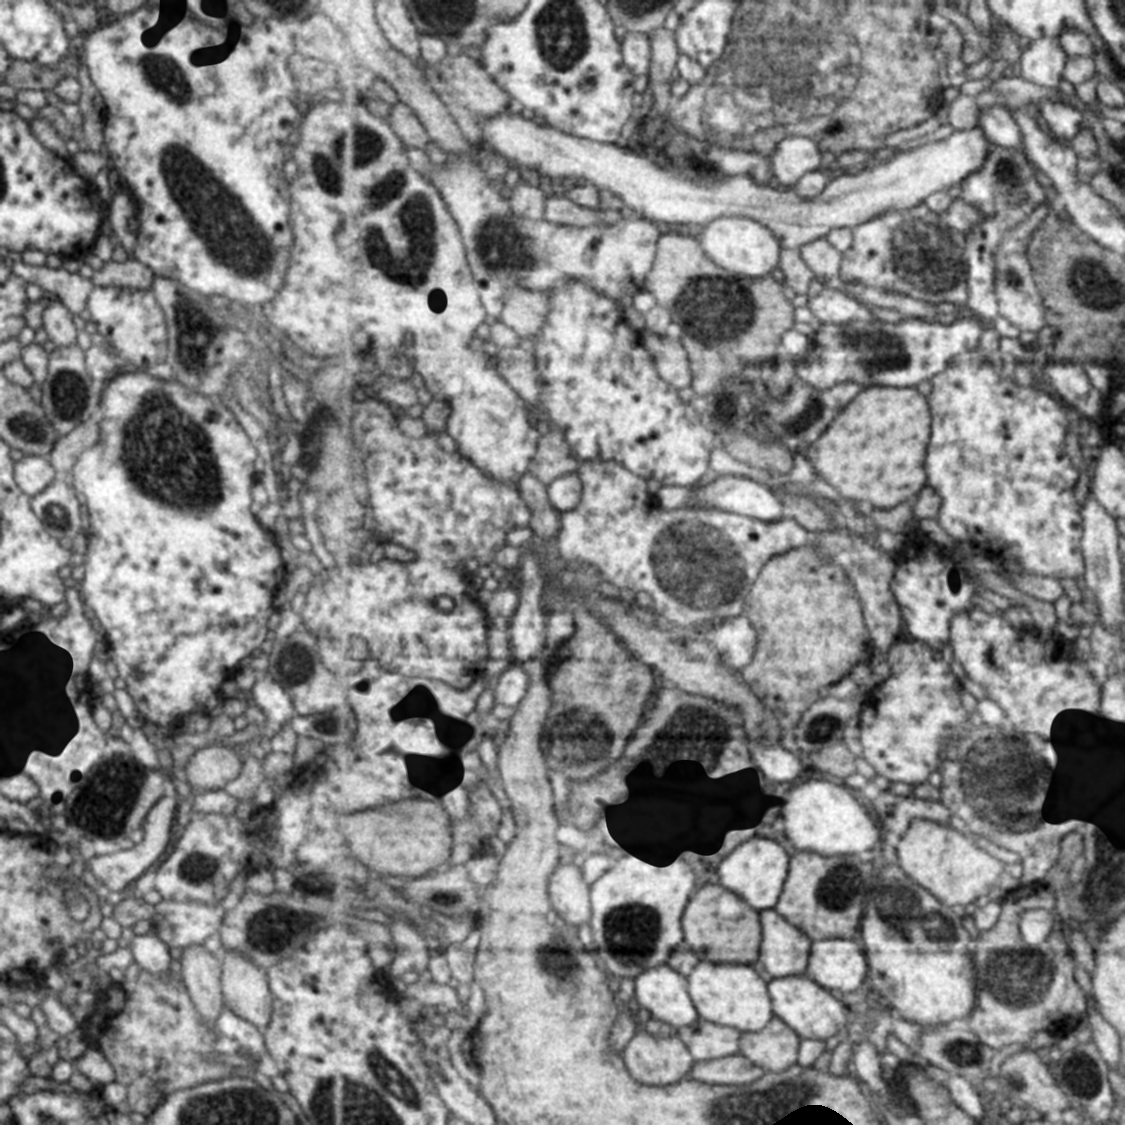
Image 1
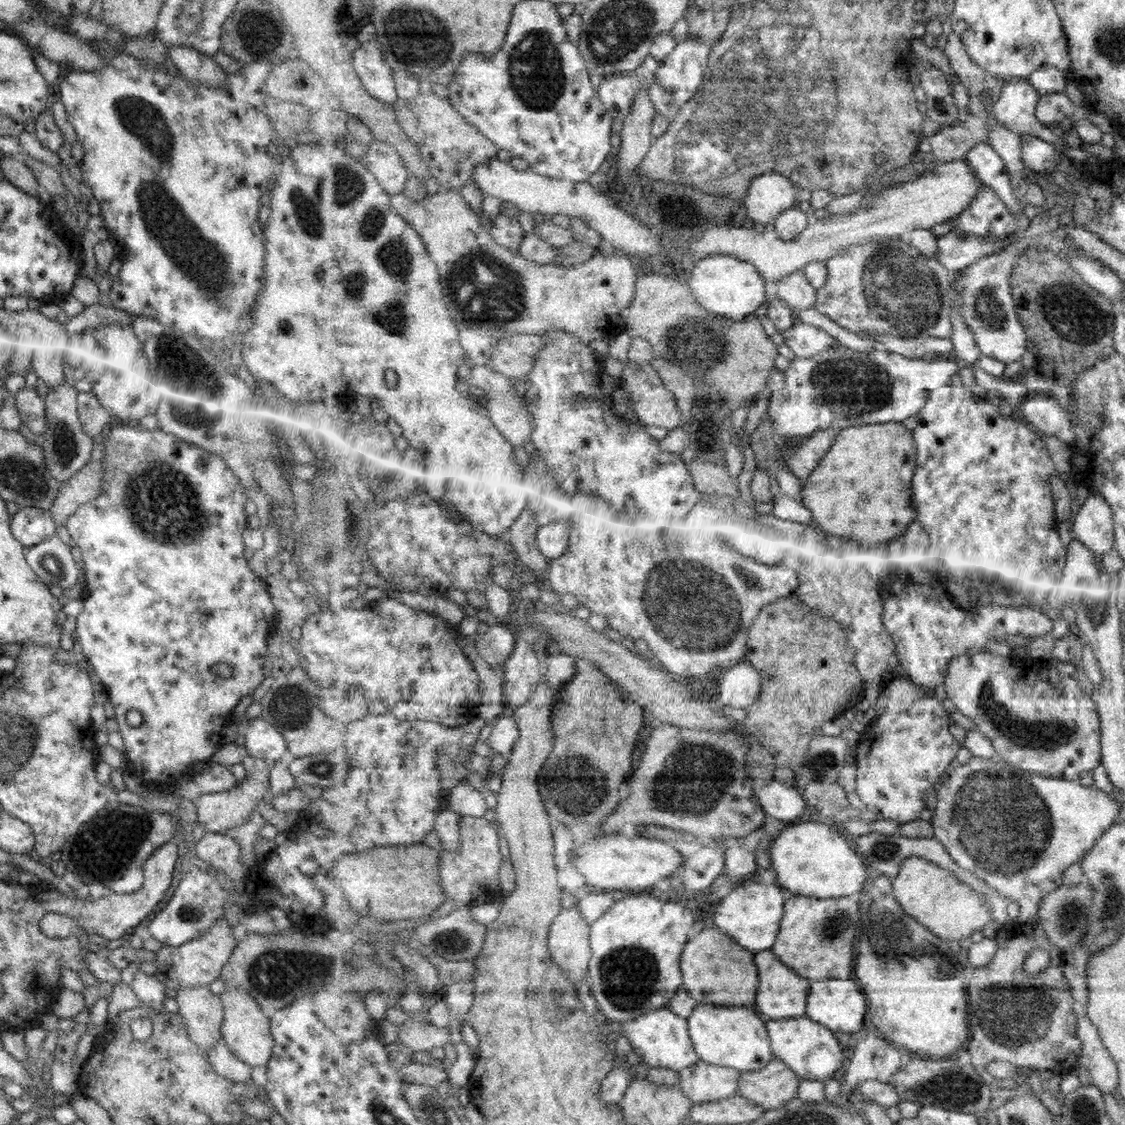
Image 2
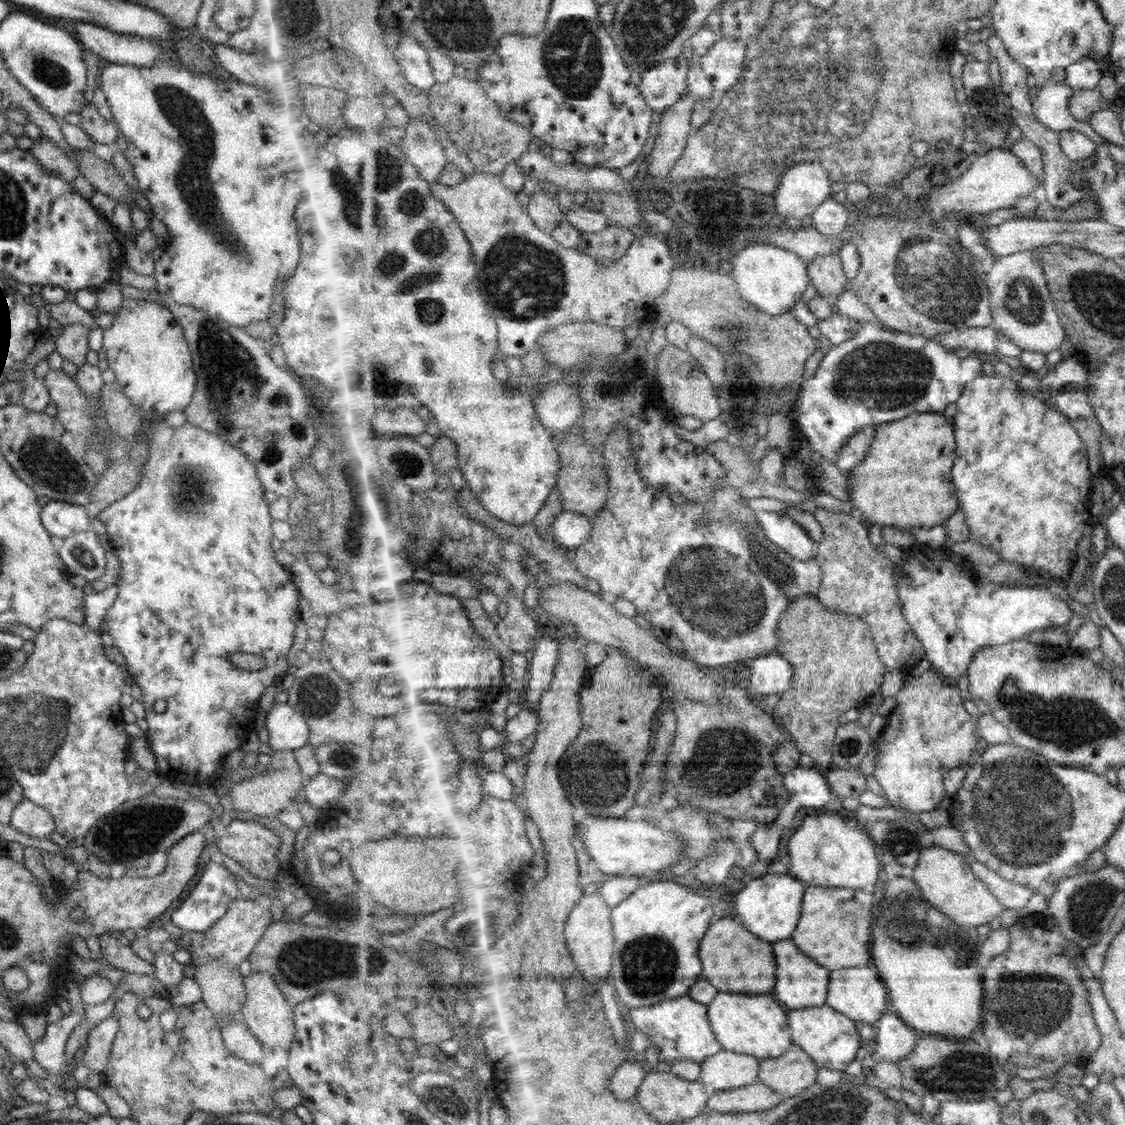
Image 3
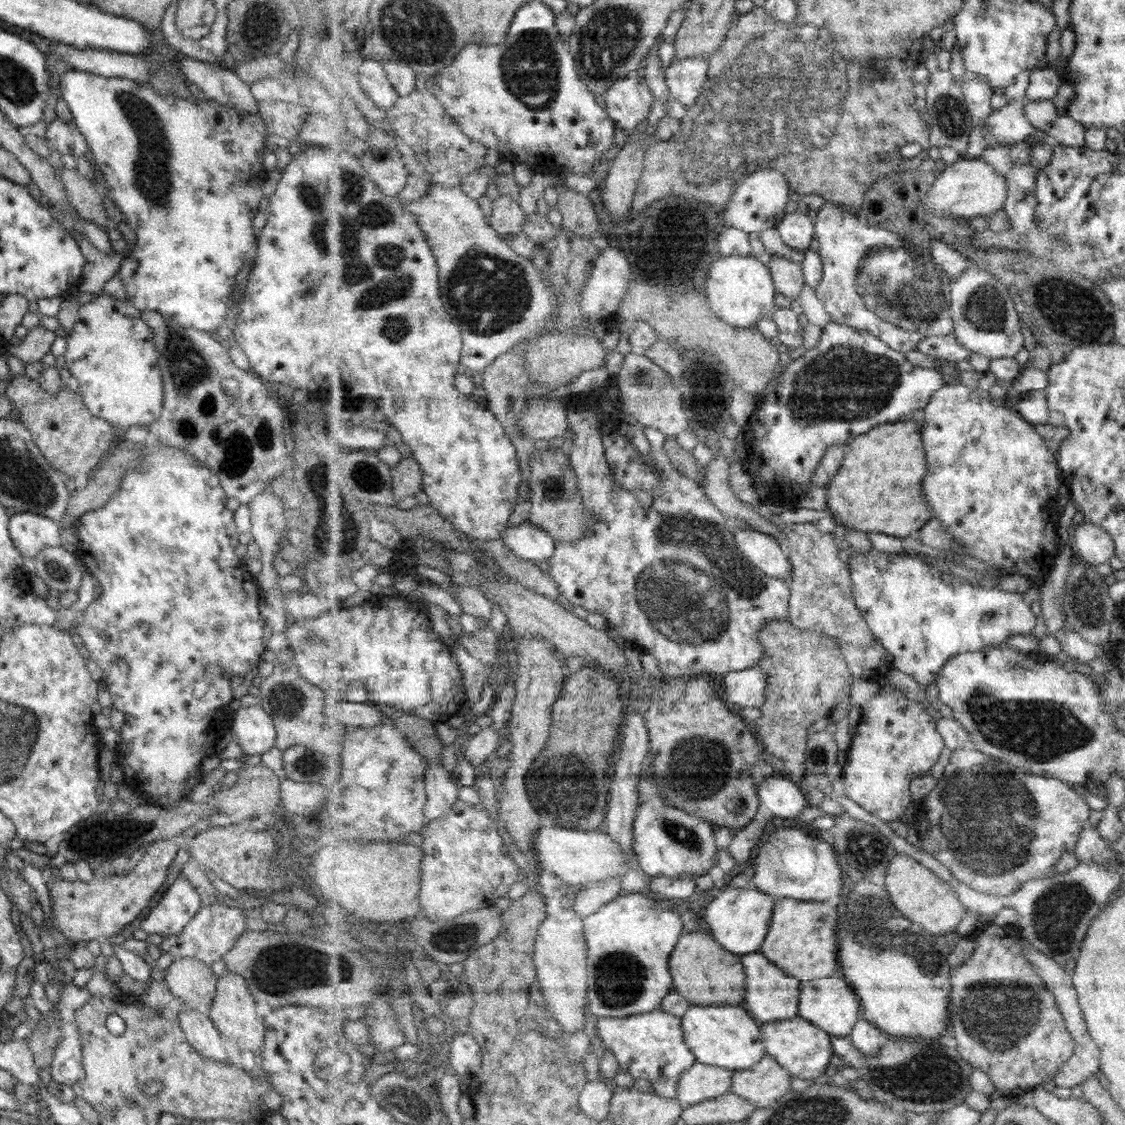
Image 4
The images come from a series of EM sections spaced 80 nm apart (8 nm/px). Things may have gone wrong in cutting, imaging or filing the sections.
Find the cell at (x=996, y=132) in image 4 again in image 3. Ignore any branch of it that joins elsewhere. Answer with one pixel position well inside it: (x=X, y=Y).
(x=1053, y=107)

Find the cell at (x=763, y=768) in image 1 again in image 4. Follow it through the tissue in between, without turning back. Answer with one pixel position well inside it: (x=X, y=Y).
(x=780, y=797)

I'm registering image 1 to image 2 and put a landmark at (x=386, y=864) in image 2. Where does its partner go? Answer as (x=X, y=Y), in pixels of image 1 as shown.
(x=388, y=819)

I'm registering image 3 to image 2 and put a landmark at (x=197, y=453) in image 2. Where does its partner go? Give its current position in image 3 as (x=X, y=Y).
(x=226, y=444)

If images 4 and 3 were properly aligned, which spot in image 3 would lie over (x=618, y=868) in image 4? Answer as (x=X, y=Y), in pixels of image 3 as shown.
(x=646, y=856)

